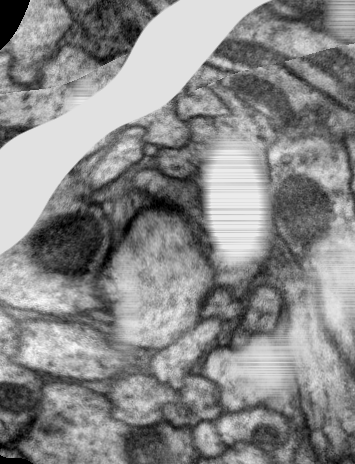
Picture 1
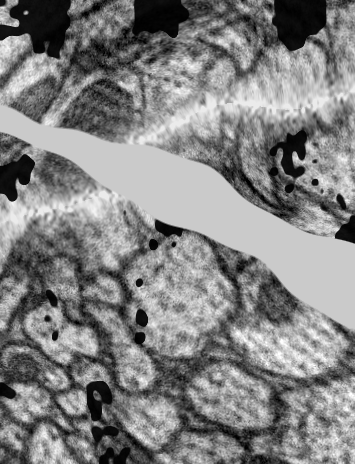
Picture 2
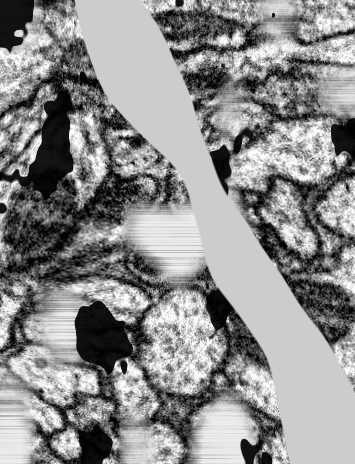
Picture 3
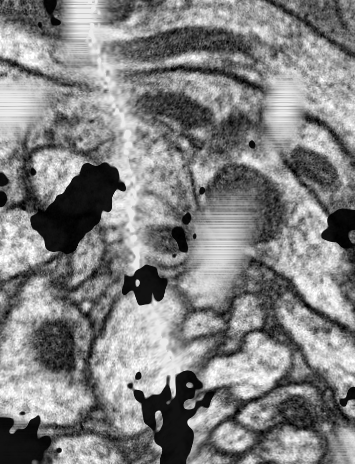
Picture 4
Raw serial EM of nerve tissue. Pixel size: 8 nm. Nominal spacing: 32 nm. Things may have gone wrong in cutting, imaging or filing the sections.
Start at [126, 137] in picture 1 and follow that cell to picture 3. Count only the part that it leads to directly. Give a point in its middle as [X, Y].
[283, 214]

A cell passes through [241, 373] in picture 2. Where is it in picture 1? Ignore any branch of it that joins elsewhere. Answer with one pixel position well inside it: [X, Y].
[61, 349]

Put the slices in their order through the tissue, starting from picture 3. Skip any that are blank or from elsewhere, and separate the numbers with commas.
3, 1, 4, 2

